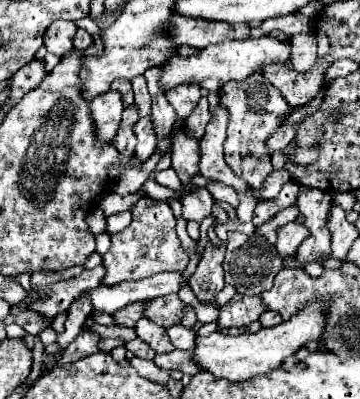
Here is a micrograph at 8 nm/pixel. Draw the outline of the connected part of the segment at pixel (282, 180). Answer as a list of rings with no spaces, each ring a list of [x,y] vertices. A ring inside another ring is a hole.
[[[282,168],[282,170],[274,170],[274,172],[266,178],[264,190],[252,190],[252,194],[254,194],[258,200],[262,200],[262,198],[266,198],[266,200],[276,198],[276,196],[280,194],[282,186],[284,186],[286,182],[290,182],[290,180],[292,180],[292,178],[286,174],[284,168]]]

